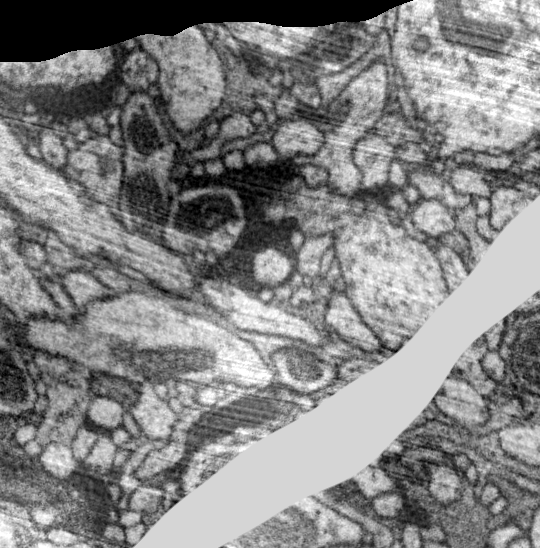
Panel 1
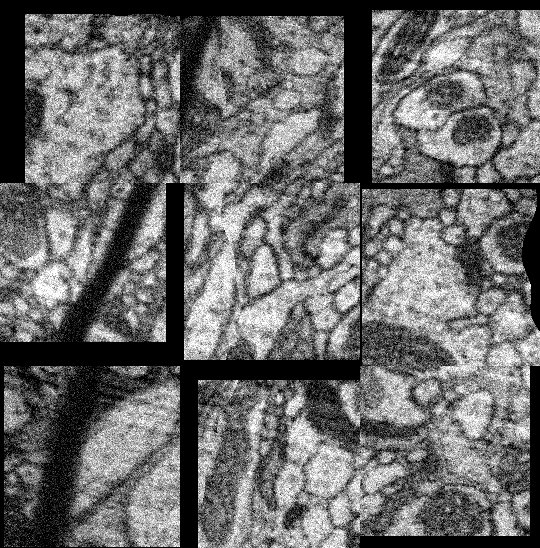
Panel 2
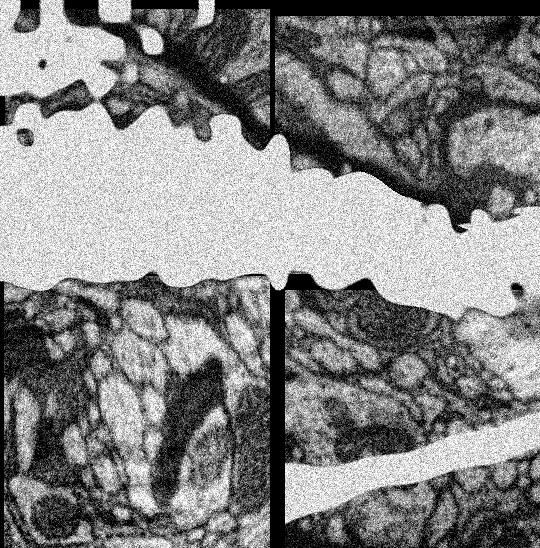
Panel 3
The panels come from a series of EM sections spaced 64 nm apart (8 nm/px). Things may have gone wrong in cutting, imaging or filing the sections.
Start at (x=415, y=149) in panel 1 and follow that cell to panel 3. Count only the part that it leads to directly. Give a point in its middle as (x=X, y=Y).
(x=406, y=370)

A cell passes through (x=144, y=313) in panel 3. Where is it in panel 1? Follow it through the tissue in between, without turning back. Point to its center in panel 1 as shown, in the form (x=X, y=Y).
(x=105, y=413)

